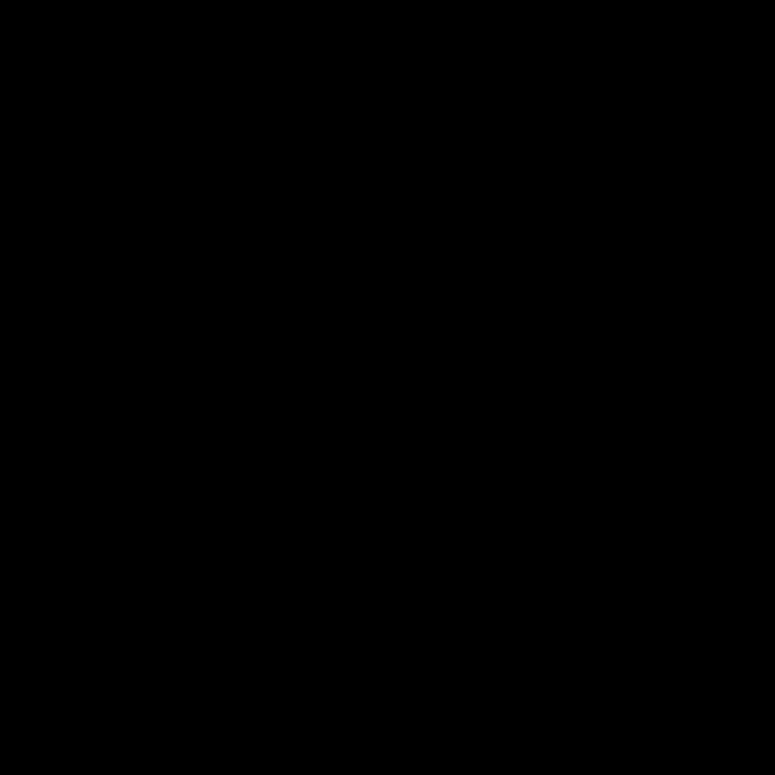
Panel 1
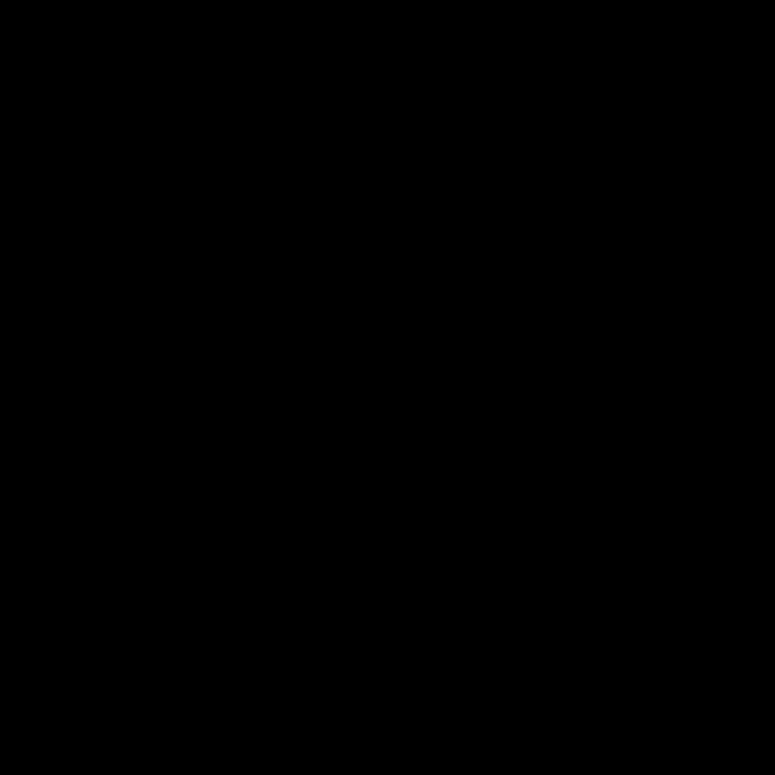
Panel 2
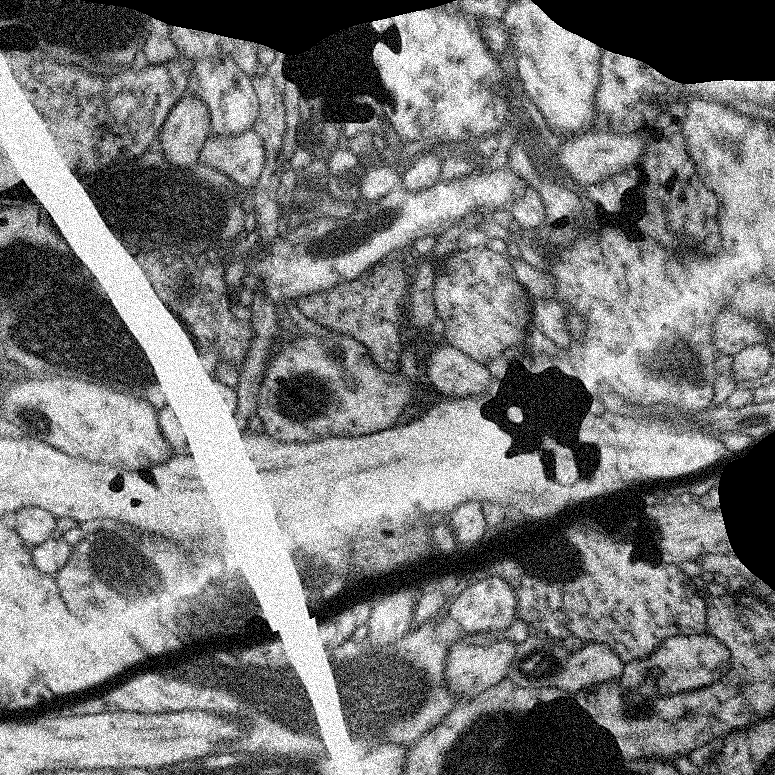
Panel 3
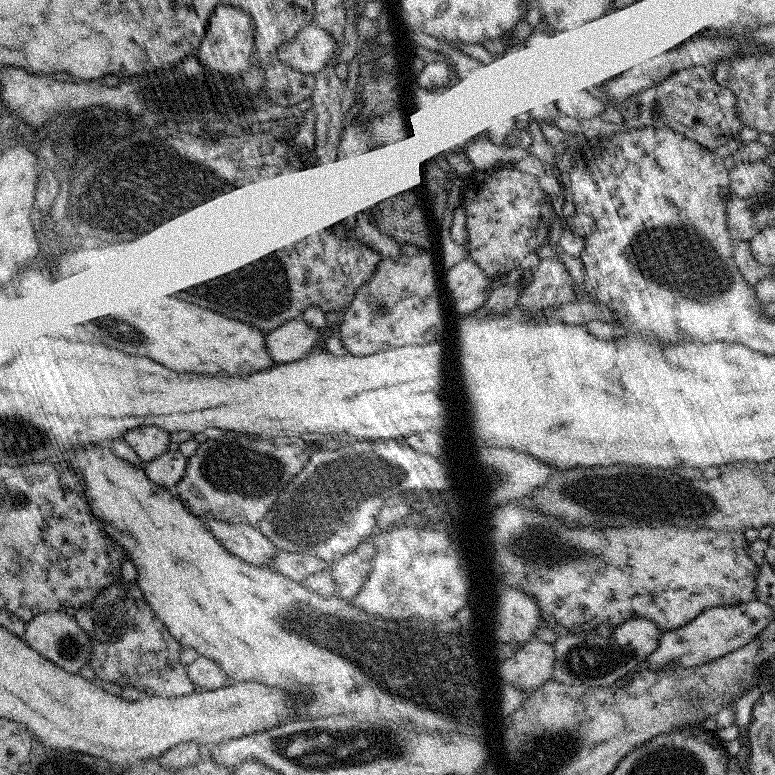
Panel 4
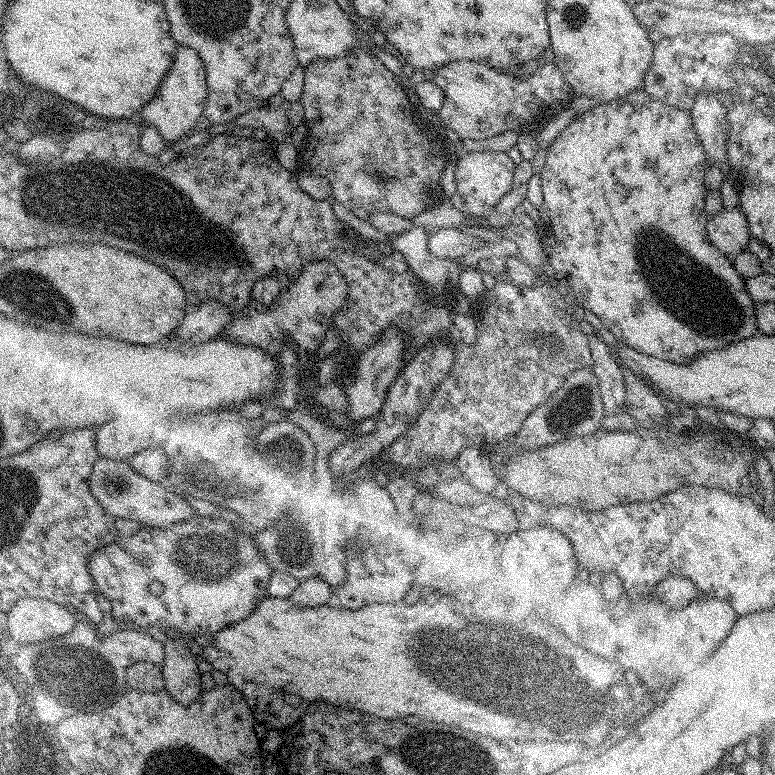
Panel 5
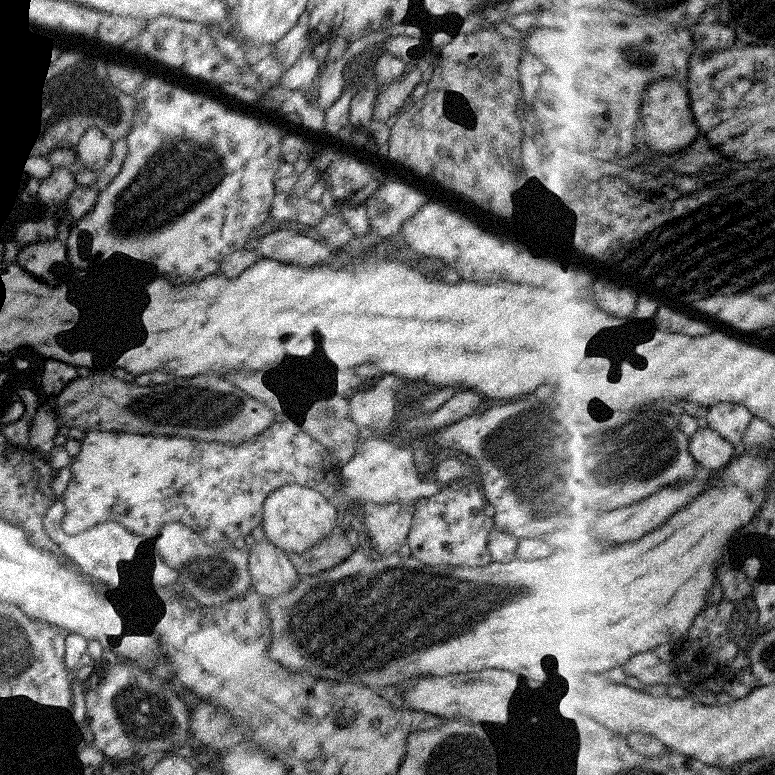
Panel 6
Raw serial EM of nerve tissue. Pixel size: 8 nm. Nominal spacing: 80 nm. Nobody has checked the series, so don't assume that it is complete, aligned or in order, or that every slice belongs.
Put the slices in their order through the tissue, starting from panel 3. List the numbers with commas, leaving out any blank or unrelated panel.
3, 4, 6, 5

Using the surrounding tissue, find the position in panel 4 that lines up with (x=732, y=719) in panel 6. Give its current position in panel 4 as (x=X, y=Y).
(x=109, y=711)

